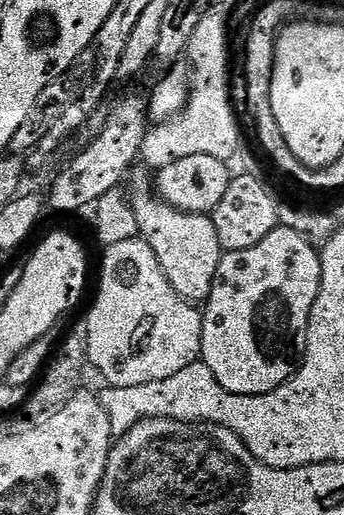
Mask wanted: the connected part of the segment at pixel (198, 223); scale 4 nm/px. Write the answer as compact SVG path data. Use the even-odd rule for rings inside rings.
M134 178L131 179L130 205L134 220L138 220L139 237L150 244L154 256L158 256L158 264L162 264L162 272L166 272L166 280L170 280L178 296L193 304L207 303L222 257L211 217L174 208L160 197L149 179L147 182L144 178Z

